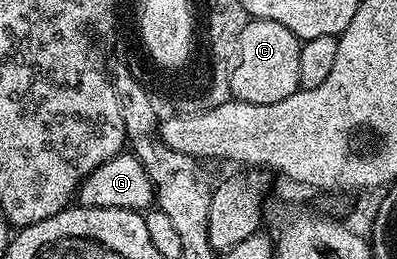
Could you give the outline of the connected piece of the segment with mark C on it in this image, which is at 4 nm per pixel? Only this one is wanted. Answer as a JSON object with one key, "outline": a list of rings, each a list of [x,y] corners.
{"outline":[[[250,18],[240,37],[240,58],[232,74],[231,94],[235,100],[271,104],[288,98],[300,87],[300,50],[298,37],[280,22]]]}

